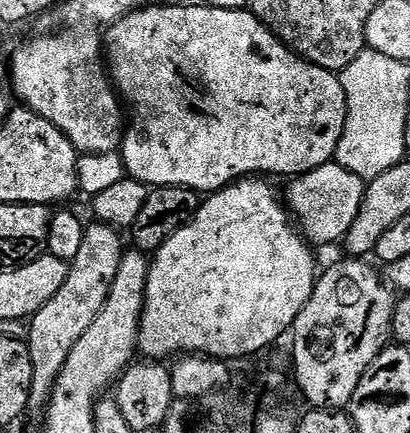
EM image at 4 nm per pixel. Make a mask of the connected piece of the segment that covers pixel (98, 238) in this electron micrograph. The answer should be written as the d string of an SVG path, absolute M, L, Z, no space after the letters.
M110 224L94 225L87 226L85 241L77 251L75 261L68 265L61 292L30 319L26 343L33 360L32 411L42 411L51 401L51 390L57 384L57 376L61 376L61 368L65 368L65 360L69 360L69 352L73 352L73 344L85 336L85 328L89 328L97 312L101 312L109 288L113 288L113 276L117 276L117 268L121 268L125 245L119 239L120 231Z

